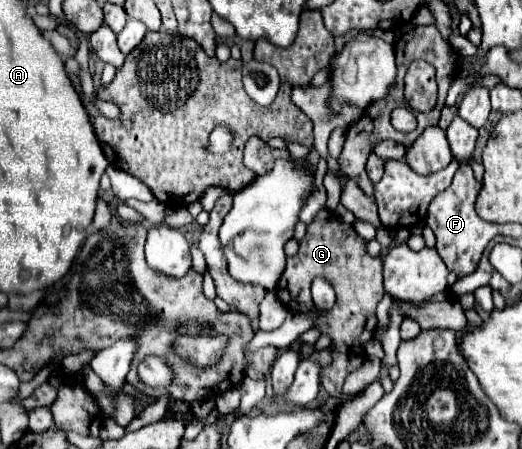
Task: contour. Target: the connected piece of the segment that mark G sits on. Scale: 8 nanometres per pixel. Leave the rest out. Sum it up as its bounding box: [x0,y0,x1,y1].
[277,209,383,407]

